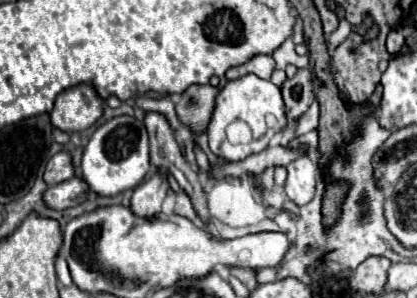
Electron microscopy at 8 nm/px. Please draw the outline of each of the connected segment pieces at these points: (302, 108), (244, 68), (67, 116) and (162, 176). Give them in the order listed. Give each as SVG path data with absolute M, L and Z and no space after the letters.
M299 69L293 79L287 79L281 87L289 119L301 117L315 99L311 69Z
M255 55L251 61L247 61L243 65L237 65L237 67L231 67L225 73L225 79L231 81L231 79L239 79L239 77L249 75L249 73L255 73L261 79L269 79L271 73L273 73L273 69L275 69L273 57L269 57L269 55Z
M91 83L75 85L55 99L51 123L67 133L89 129L103 115L103 99Z
M163 169L153 171L153 175L143 181L131 197L131 207L135 215L157 215L161 211L161 203L169 191L169 181L167 173Z

